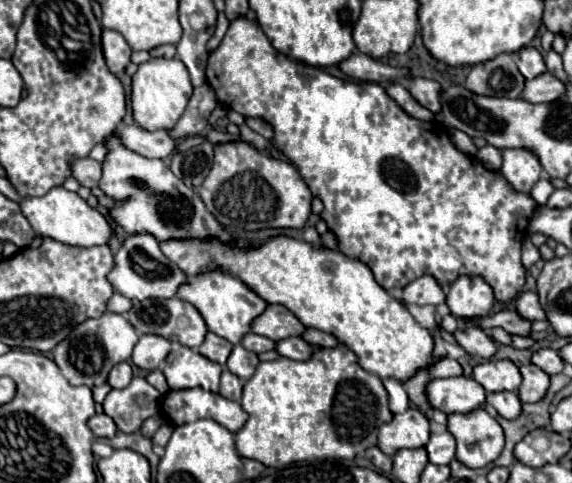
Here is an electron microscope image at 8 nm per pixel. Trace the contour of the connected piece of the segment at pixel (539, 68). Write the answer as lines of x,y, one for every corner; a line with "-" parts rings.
521,48
517,54
515,54
515,62
517,62
517,68
519,72
531,80
539,74
543,74
547,68
545,68
545,62
543,62
543,56
535,50
535,48

